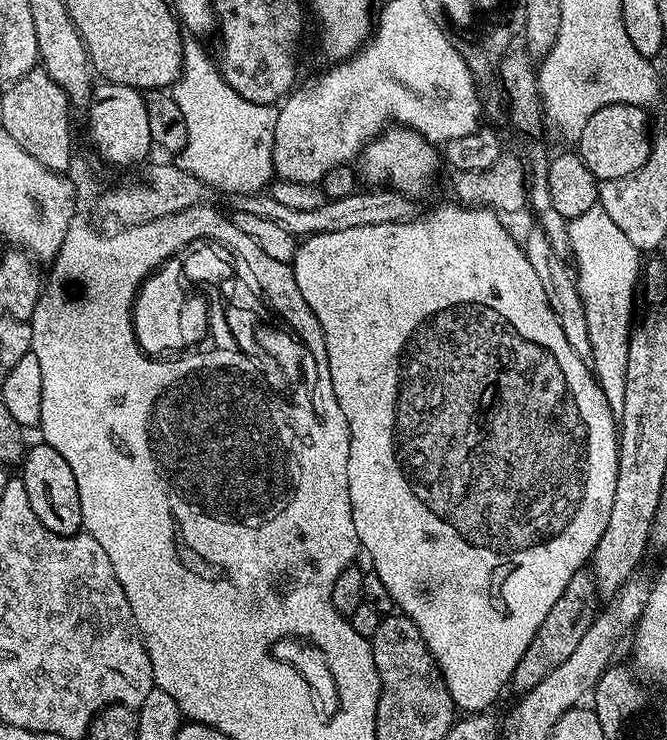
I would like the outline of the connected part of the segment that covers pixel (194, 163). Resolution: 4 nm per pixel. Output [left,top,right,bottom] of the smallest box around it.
[174,41,277,196]

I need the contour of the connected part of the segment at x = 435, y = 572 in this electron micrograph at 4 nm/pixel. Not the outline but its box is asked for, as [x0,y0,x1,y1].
[292,202,620,714]

